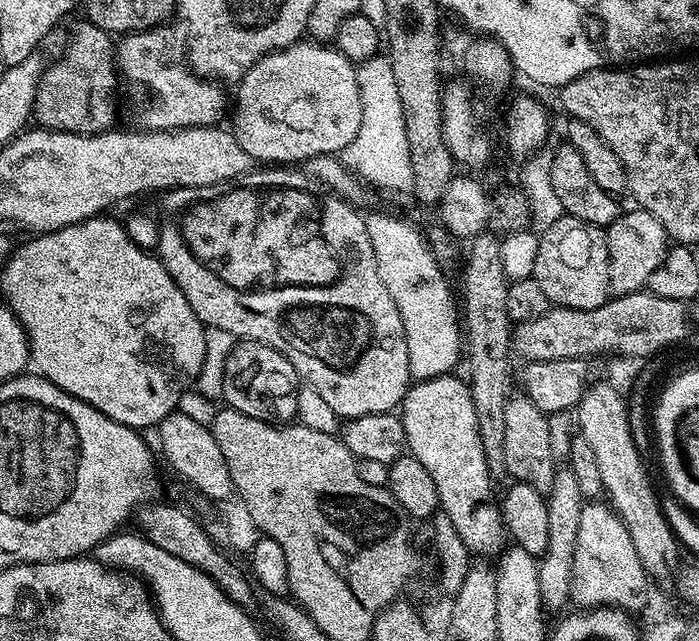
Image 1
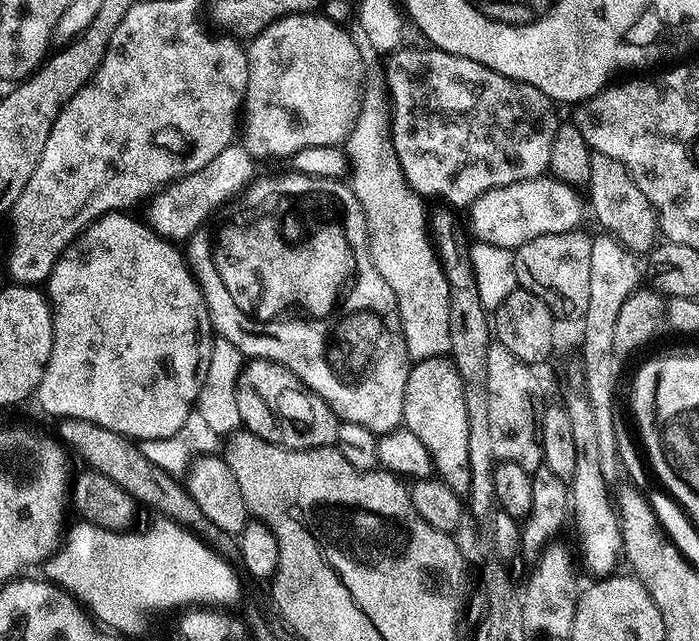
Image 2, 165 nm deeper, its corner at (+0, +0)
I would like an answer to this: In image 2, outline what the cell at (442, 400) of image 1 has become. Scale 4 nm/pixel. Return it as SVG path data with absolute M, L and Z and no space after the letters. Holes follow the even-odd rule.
M444 356L415 361L408 369L404 395L404 423L426 446L439 479L455 492L467 493L470 486L470 430L466 418L466 394L455 364Z

